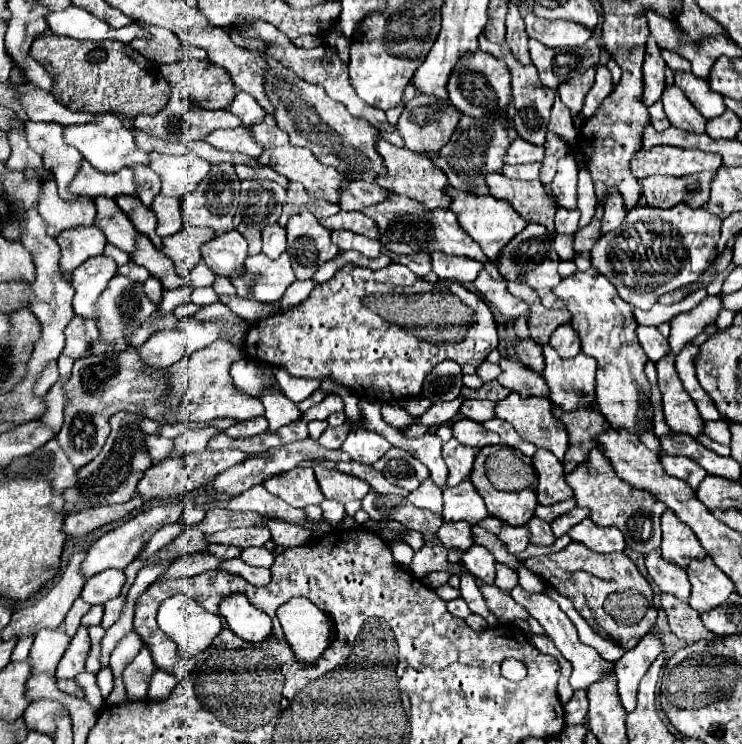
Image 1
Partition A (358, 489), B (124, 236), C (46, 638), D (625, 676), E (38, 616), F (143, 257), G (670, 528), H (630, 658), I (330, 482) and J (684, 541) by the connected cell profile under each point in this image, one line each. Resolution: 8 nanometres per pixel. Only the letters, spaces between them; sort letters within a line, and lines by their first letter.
A I
B
C
D H
E
F
G J

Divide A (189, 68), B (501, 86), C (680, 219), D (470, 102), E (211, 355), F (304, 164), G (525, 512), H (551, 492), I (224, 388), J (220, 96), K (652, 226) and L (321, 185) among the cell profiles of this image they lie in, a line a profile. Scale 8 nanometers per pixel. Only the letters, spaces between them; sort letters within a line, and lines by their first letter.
A J
B D
C K
E I
F L
G
H

